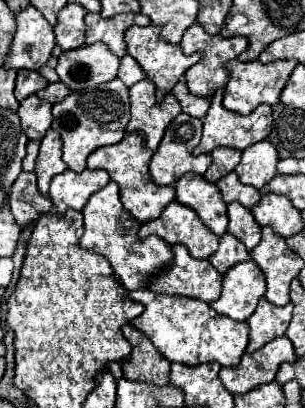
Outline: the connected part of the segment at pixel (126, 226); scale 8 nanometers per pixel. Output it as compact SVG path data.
M109 181L101 191L93 193L89 197L89 201L83 209L83 217L85 217L85 233L79 241L79 245L101 253L111 263L115 277L121 281L121 285L125 289L147 287L145 283L149 281L149 277L153 273L157 273L159 269L163 269L165 265L169 265L173 259L171 247L163 239L153 237L153 235L149 235L145 239L137 237L139 221L129 211L123 209L123 205L119 201L119 187L113 181Z

